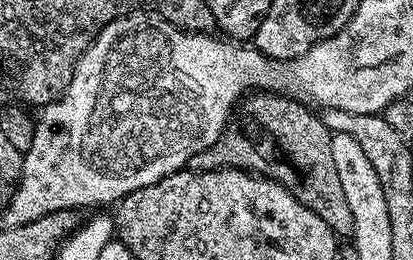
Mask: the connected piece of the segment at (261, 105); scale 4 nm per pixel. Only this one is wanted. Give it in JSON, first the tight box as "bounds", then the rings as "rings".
{"bounds":[186,91,353,235],"rings":[[[255,91],[244,96],[213,147],[193,155],[186,168],[192,171],[243,169],[247,173],[269,177],[305,203],[309,211],[317,211],[335,234],[349,235],[353,231],[353,213],[349,211],[341,178],[333,164],[331,130],[325,127],[322,116],[306,104],[298,105],[287,97],[276,95],[273,91]]]}

